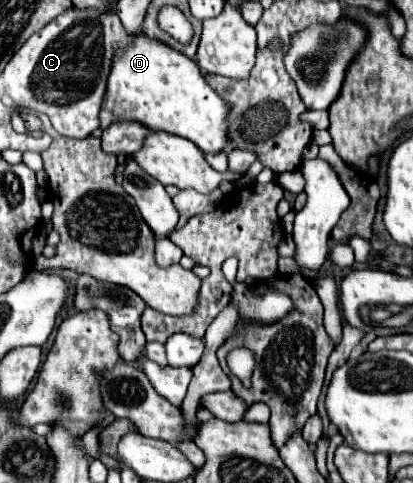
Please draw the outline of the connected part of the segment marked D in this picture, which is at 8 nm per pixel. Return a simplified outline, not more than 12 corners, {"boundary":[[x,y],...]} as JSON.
{"boundary":[[138,31],[112,59],[100,123],[140,121],[204,153],[230,107],[190,57]]}

